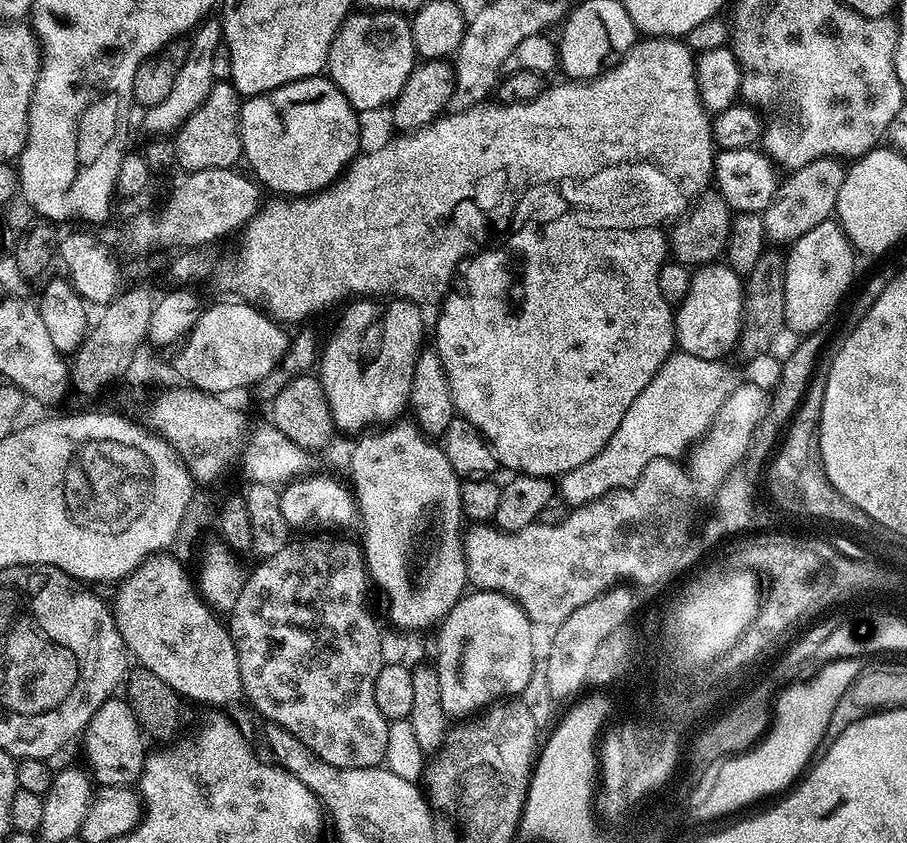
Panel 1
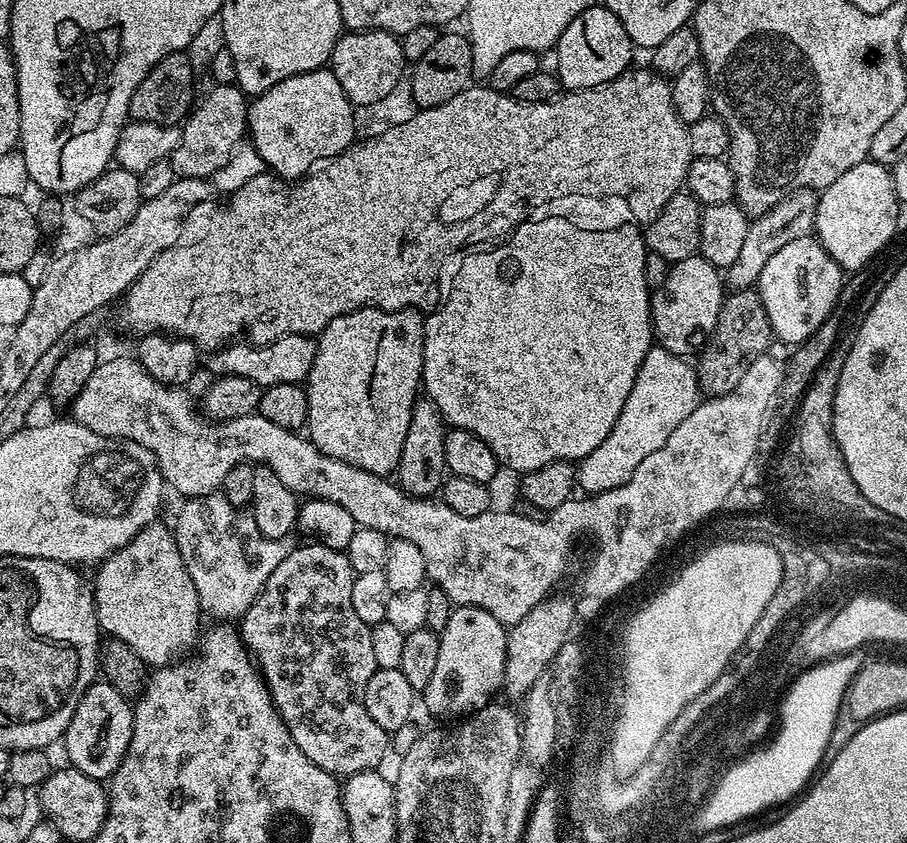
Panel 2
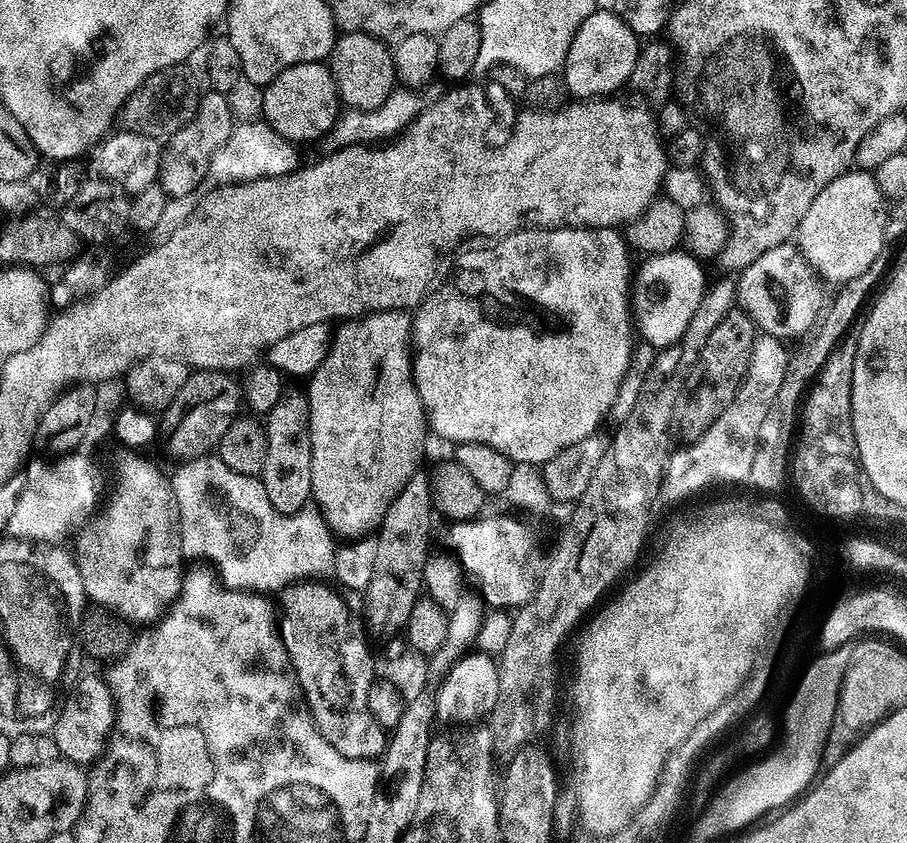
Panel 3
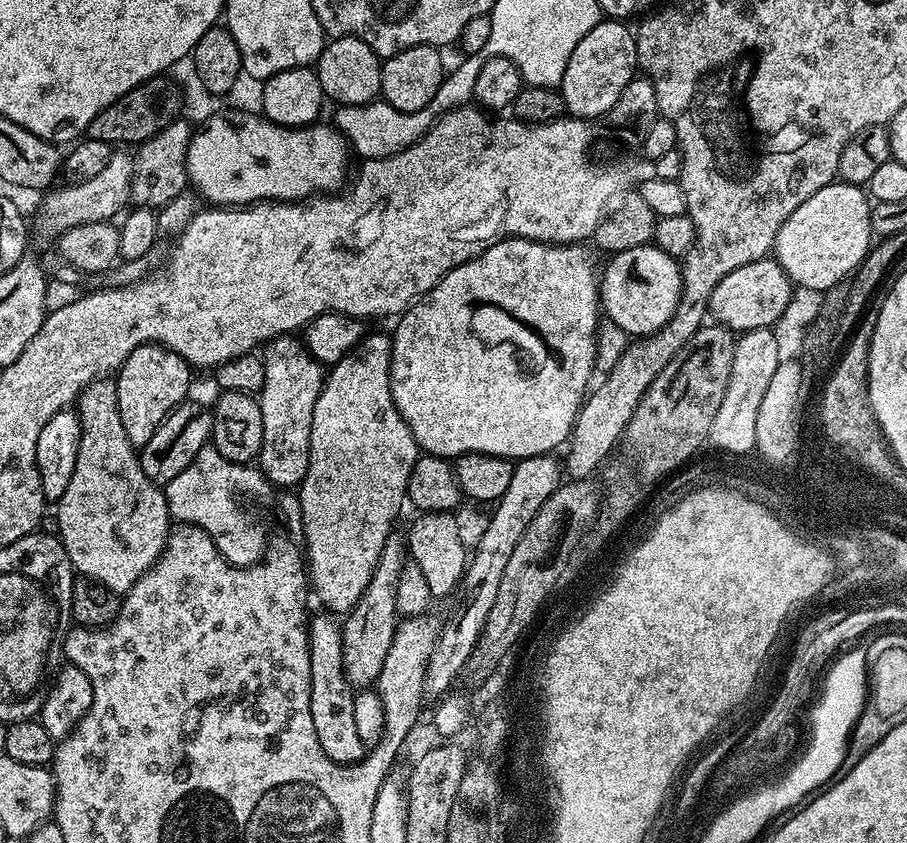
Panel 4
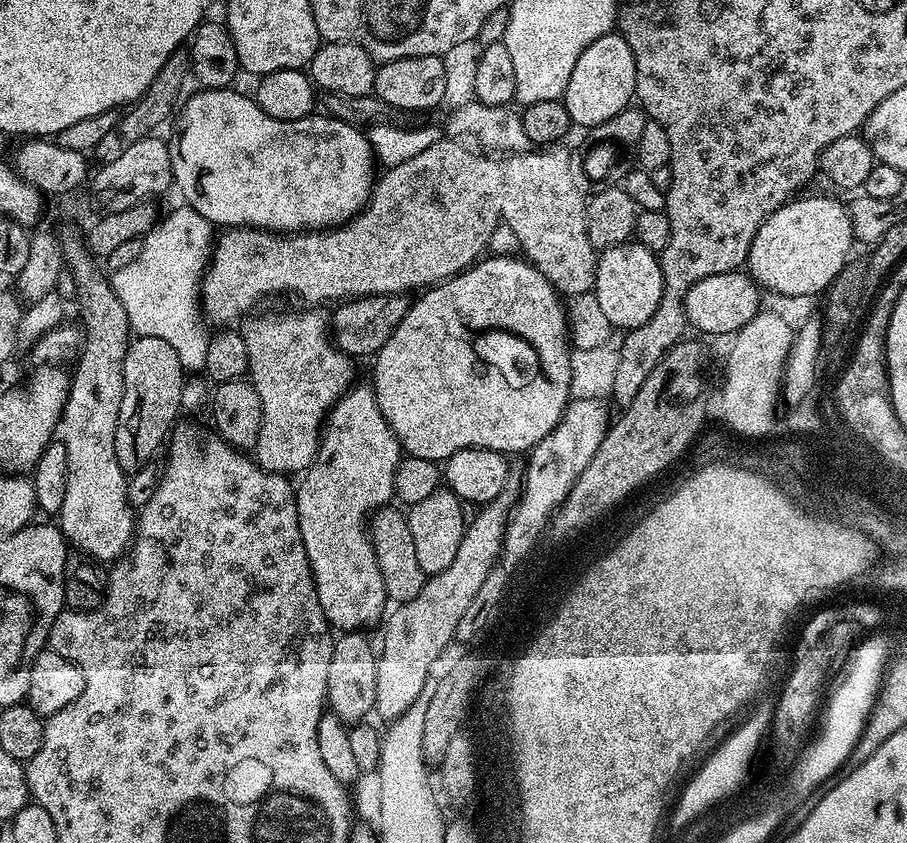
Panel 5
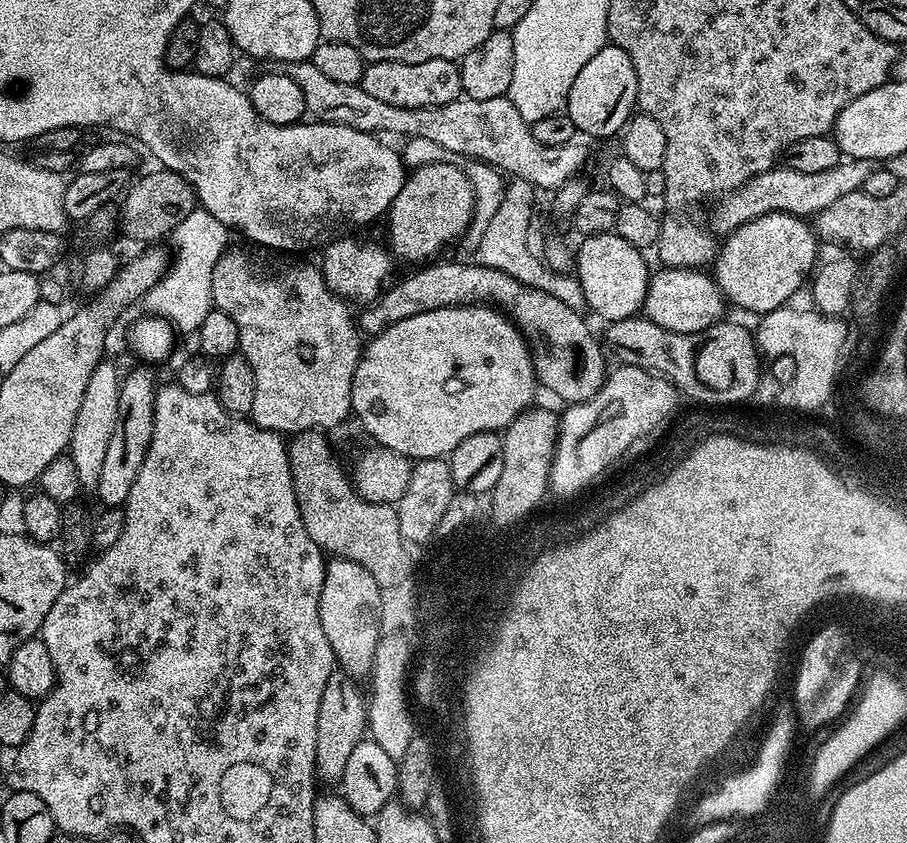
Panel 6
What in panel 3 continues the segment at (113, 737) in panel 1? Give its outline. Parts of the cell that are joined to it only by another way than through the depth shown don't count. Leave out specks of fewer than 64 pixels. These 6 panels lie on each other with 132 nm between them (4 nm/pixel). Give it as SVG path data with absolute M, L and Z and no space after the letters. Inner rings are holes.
M84 676L68 692L68 697L63 697L56 714L56 725L52 728L51 736L58 742L61 757L72 764L91 766L100 759L105 748L108 747L108 738L112 734L112 727L116 725L116 700L108 689L107 679L100 676Z

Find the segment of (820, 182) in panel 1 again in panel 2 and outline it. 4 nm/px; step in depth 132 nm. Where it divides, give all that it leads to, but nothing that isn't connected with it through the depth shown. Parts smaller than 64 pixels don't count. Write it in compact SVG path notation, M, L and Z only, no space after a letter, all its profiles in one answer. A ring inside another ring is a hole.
M801 190L786 197L782 202L778 202L769 212L755 217L746 230L746 242L734 261L734 266L726 270L727 287L738 292L752 288L759 281L762 266L766 266L766 262L770 262L770 258L778 254L782 246L786 246L786 242L794 242L803 236L813 235L816 227L817 199L815 191Z

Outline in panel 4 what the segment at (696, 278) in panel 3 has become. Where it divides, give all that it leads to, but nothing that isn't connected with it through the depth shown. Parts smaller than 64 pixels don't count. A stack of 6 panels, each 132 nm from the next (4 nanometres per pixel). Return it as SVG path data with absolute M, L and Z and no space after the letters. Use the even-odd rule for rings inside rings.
M655 243L622 250L609 260L612 261L605 268L603 265L598 280L603 315L611 323L622 326L629 337L653 336L676 312L682 290L681 261L663 252Z

